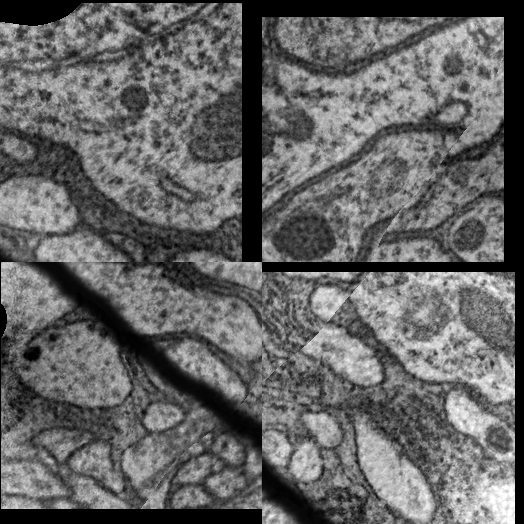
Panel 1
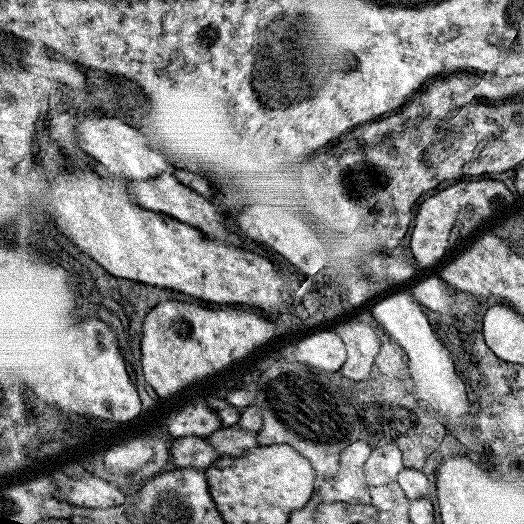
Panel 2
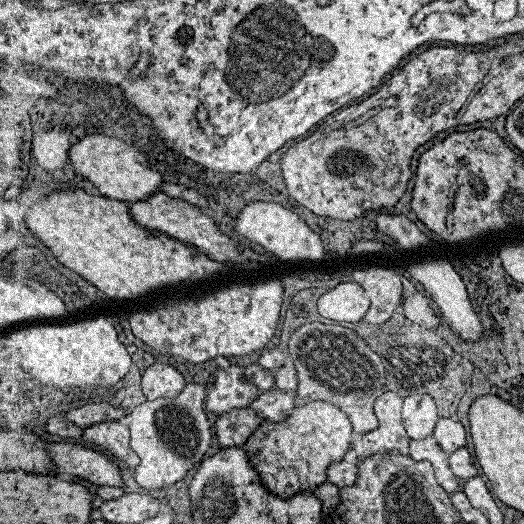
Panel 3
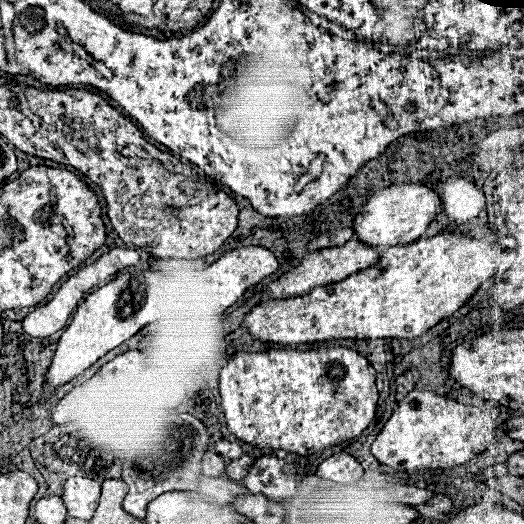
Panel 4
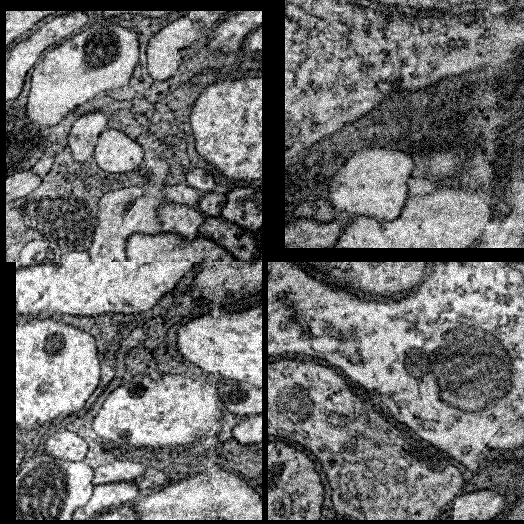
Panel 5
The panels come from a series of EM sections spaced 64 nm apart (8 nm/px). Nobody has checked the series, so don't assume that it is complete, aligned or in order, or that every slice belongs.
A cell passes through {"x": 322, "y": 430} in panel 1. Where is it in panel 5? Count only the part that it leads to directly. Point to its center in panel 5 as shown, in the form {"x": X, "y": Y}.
{"x": 23, "y": 183}

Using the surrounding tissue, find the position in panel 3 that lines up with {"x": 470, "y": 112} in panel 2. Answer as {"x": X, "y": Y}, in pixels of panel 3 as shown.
{"x": 460, "y": 63}

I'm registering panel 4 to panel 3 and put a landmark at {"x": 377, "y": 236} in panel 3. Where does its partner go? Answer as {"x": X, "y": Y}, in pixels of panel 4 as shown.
{"x": 140, "y": 273}

